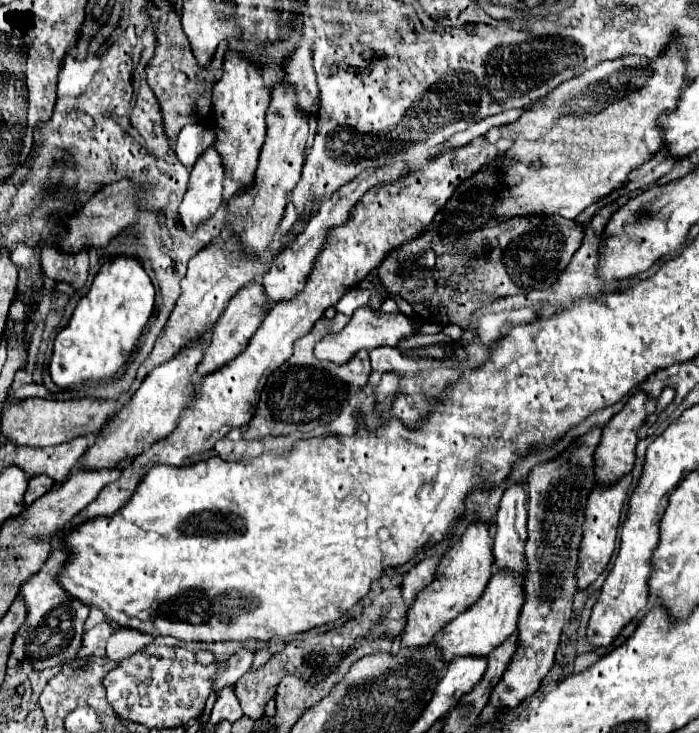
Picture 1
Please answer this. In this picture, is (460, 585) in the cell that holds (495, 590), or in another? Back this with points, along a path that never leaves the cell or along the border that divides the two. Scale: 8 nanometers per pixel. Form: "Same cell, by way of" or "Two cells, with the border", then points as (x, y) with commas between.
Two cells, with the border (433, 642), (435, 636), (450, 621), (456, 619), (460, 613), (464, 613), (466, 609), (472, 607), (482, 597), (494, 571)

